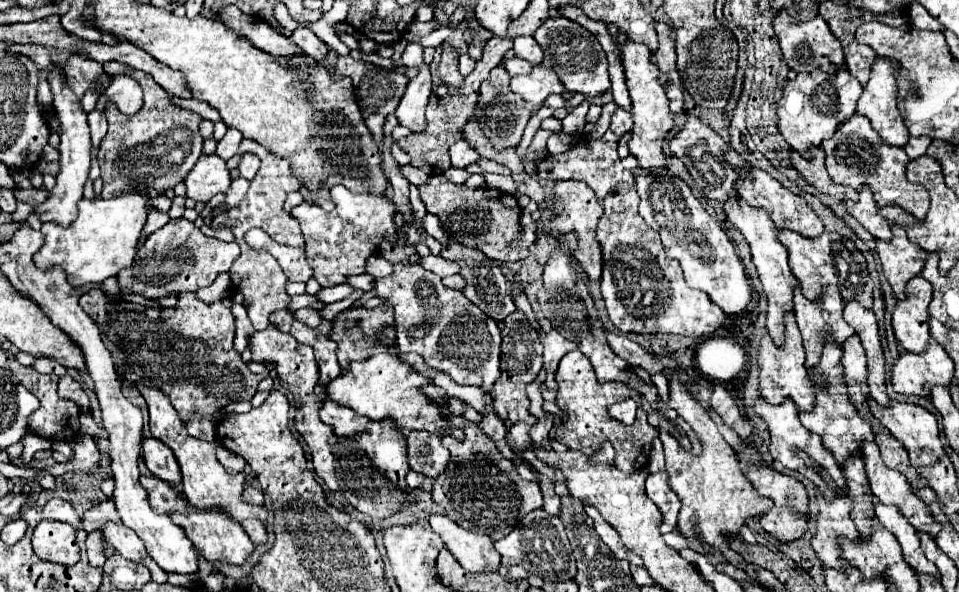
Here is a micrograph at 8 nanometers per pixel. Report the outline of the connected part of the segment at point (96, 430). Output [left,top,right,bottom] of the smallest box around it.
[80,414,108,439]

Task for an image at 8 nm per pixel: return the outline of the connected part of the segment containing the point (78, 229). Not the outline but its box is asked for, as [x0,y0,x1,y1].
[34,193,146,287]

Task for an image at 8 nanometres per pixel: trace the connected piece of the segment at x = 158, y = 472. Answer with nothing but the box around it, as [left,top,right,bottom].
[142,439,182,485]

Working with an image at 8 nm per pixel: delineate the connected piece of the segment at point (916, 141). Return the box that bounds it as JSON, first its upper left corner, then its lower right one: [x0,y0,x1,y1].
[904,137,932,159]

